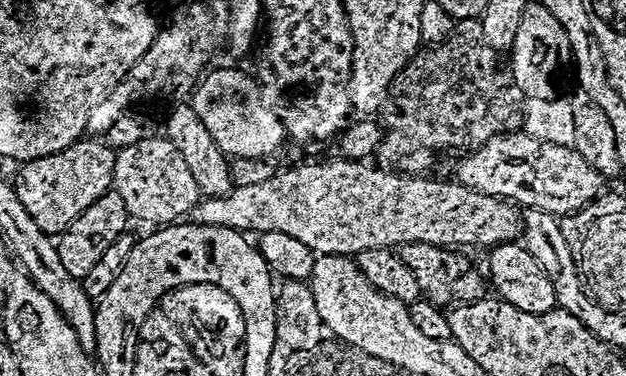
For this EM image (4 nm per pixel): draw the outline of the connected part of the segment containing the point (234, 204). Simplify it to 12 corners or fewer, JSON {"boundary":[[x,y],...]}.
{"boundary":[[306,162],[190,209],[315,255],[493,248],[523,211],[457,180]]}

